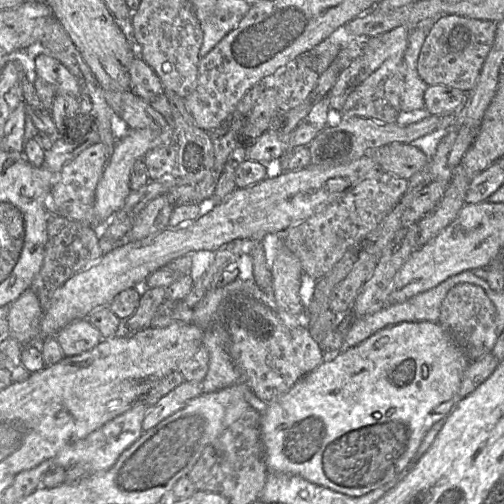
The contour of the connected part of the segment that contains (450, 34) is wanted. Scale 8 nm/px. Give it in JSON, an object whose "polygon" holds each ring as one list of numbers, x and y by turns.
{"polygon":[[447,15,433,24,417,60,419,77,428,85,442,85,465,93,476,84,482,65,494,42,495,22]]}

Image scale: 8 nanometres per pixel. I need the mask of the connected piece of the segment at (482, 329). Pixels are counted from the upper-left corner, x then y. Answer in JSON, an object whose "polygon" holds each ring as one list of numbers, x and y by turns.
{"polygon":[[463,283,447,292,440,307,438,322,447,329,468,359,475,361,491,353,499,338,496,333,495,318,496,308,485,291,479,286]]}

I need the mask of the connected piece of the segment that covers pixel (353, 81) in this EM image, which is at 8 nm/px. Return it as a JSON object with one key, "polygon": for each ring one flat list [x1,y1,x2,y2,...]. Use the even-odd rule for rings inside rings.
{"polygon":[[362,55,356,57,350,65,341,71,334,85,326,95,330,109,341,111,349,94,354,91,368,76,365,60]]}

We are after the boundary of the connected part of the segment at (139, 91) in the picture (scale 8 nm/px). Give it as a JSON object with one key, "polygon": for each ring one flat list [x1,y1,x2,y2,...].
{"polygon":[[134,57,129,65,130,91,147,103,163,94,164,86,155,73,141,58]]}

